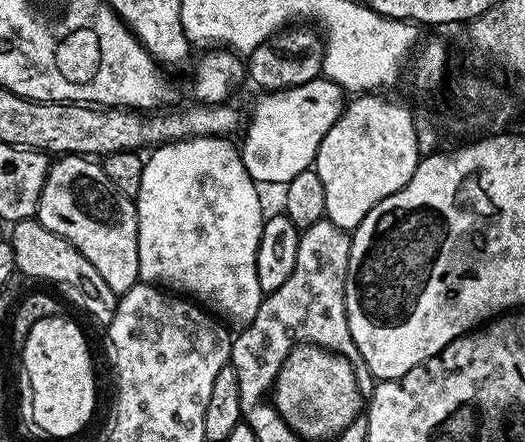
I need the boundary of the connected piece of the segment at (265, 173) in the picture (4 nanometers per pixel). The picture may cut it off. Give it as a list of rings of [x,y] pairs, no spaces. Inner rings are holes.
[[[318,77],[291,85],[282,91],[270,91],[253,107],[253,116],[248,116],[244,128],[245,147],[241,160],[253,182],[284,185],[291,177],[310,170],[316,164],[317,150],[327,137],[327,129],[339,121],[347,102],[341,86],[330,79]]]

